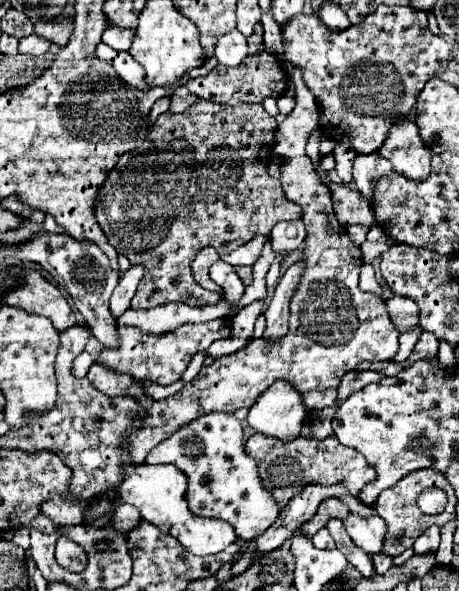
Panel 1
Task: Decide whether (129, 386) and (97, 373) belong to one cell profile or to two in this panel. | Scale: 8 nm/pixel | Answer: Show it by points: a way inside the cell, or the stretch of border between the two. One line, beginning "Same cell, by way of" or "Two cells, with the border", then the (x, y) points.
Same cell, by way of (113, 378)

